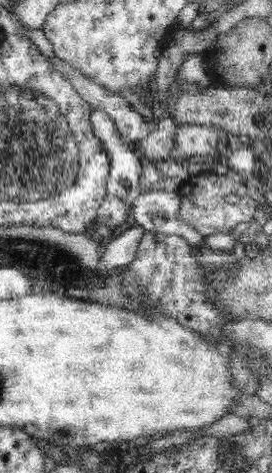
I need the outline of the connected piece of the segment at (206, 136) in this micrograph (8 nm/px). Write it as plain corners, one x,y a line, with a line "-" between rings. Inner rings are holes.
175,122
173,149
171,155
175,157
193,157
193,155
213,155
217,145
217,133
213,132
211,125
188,124

